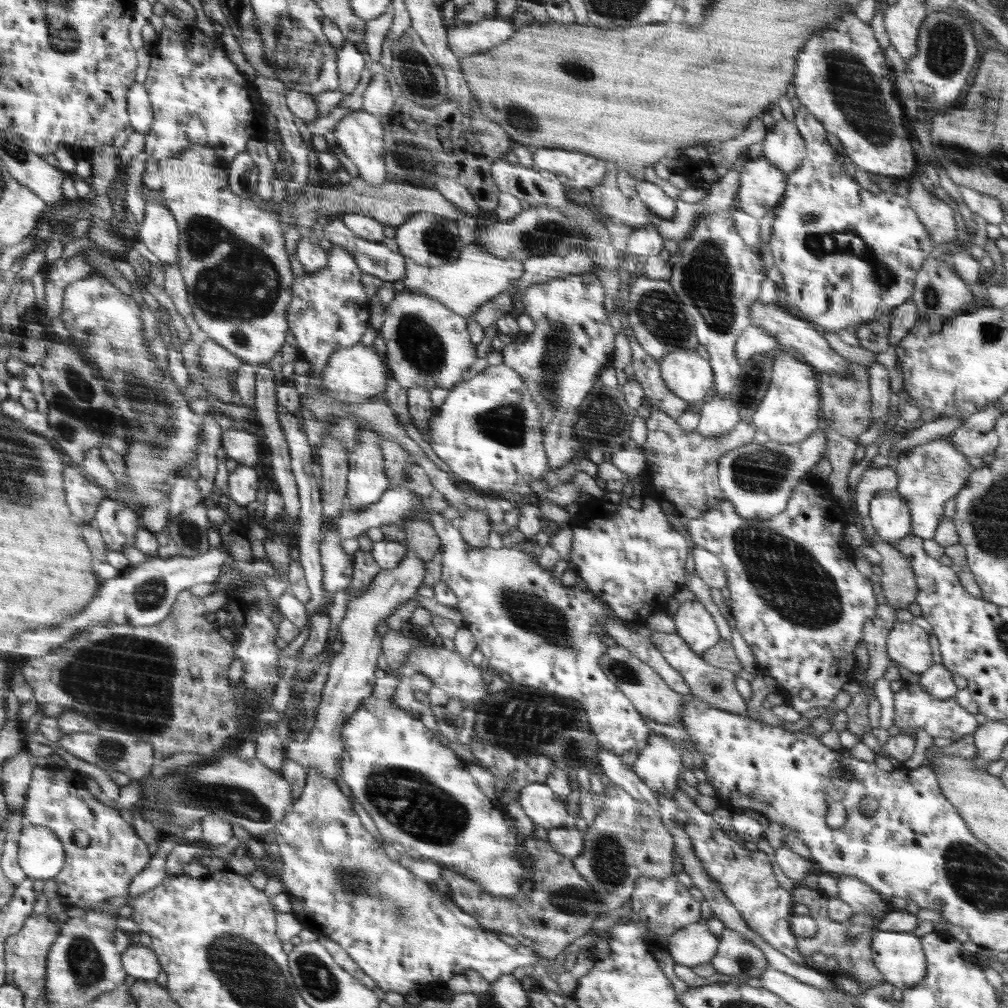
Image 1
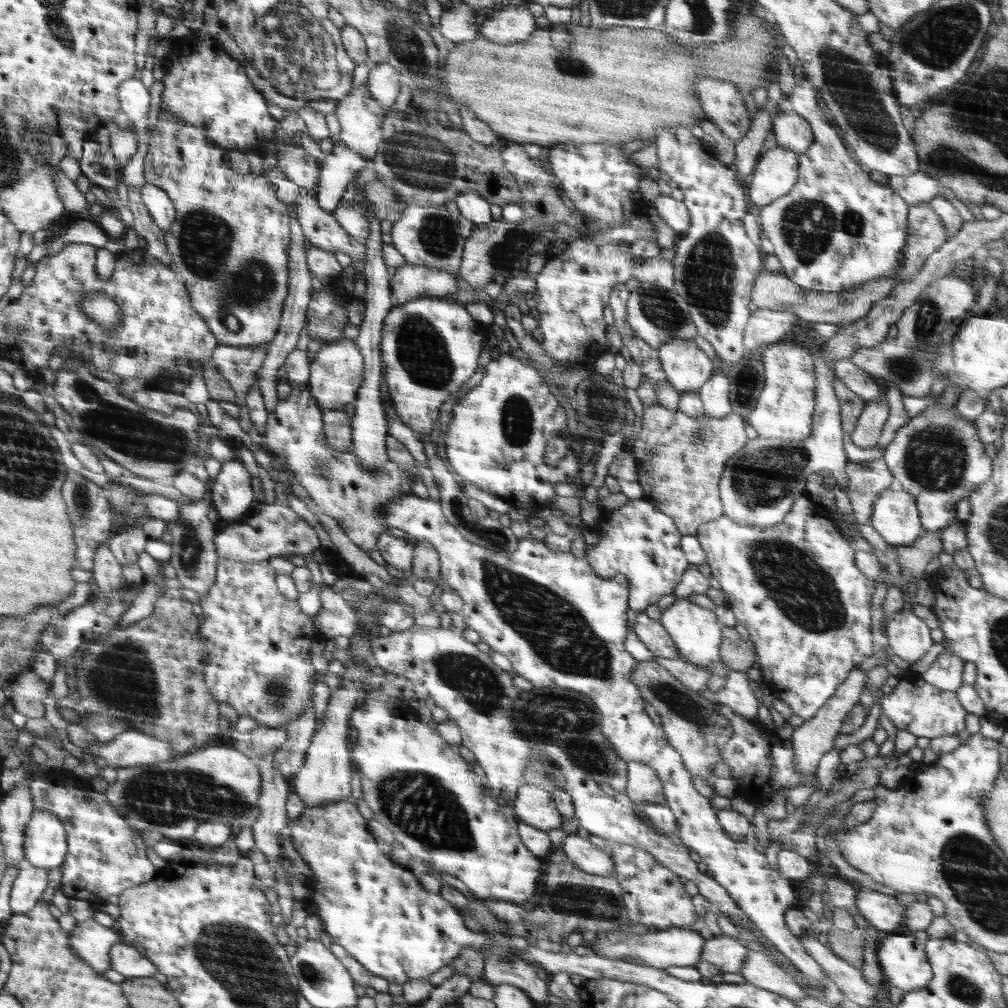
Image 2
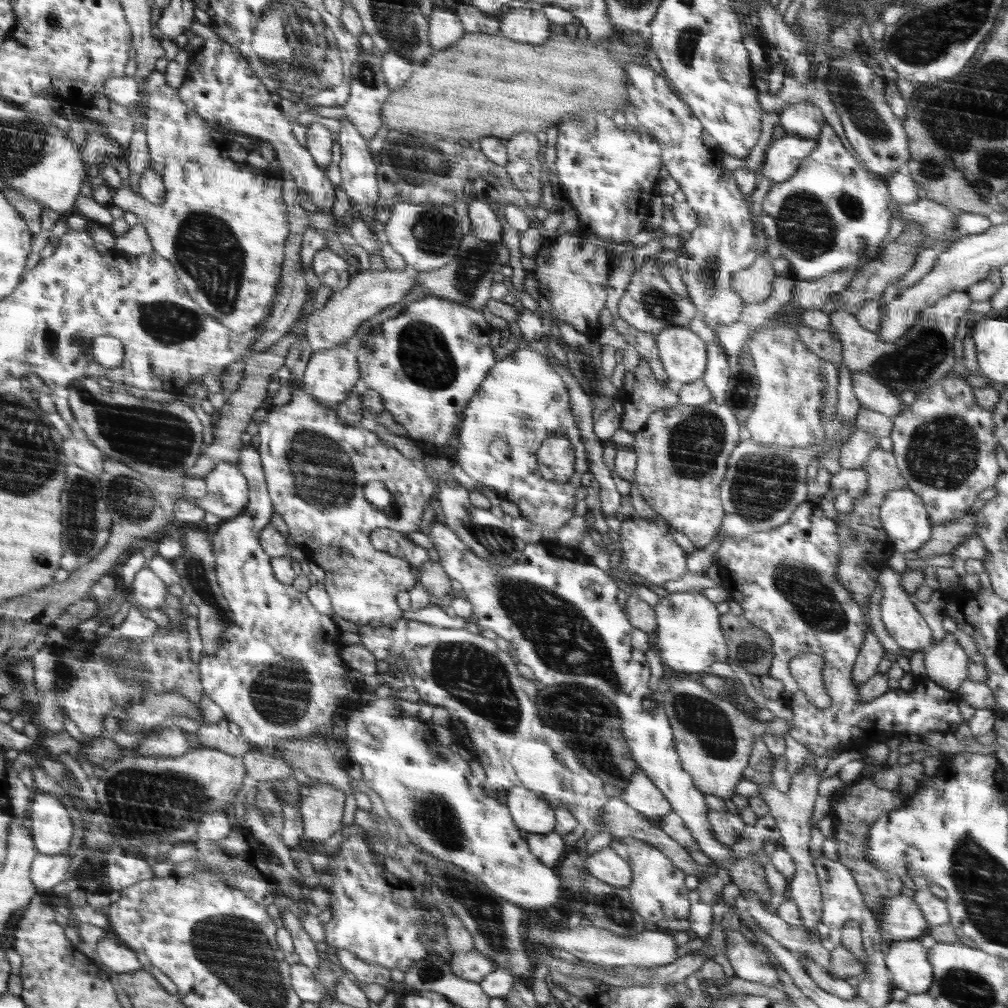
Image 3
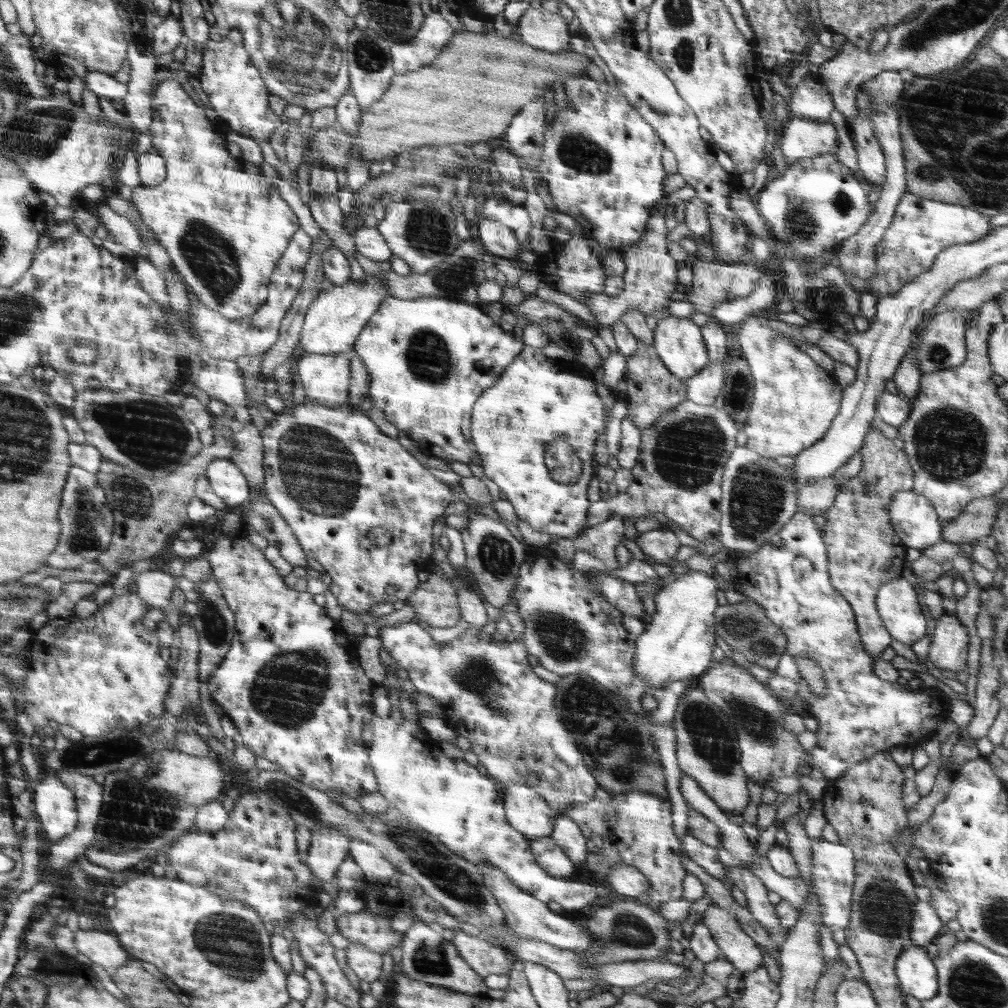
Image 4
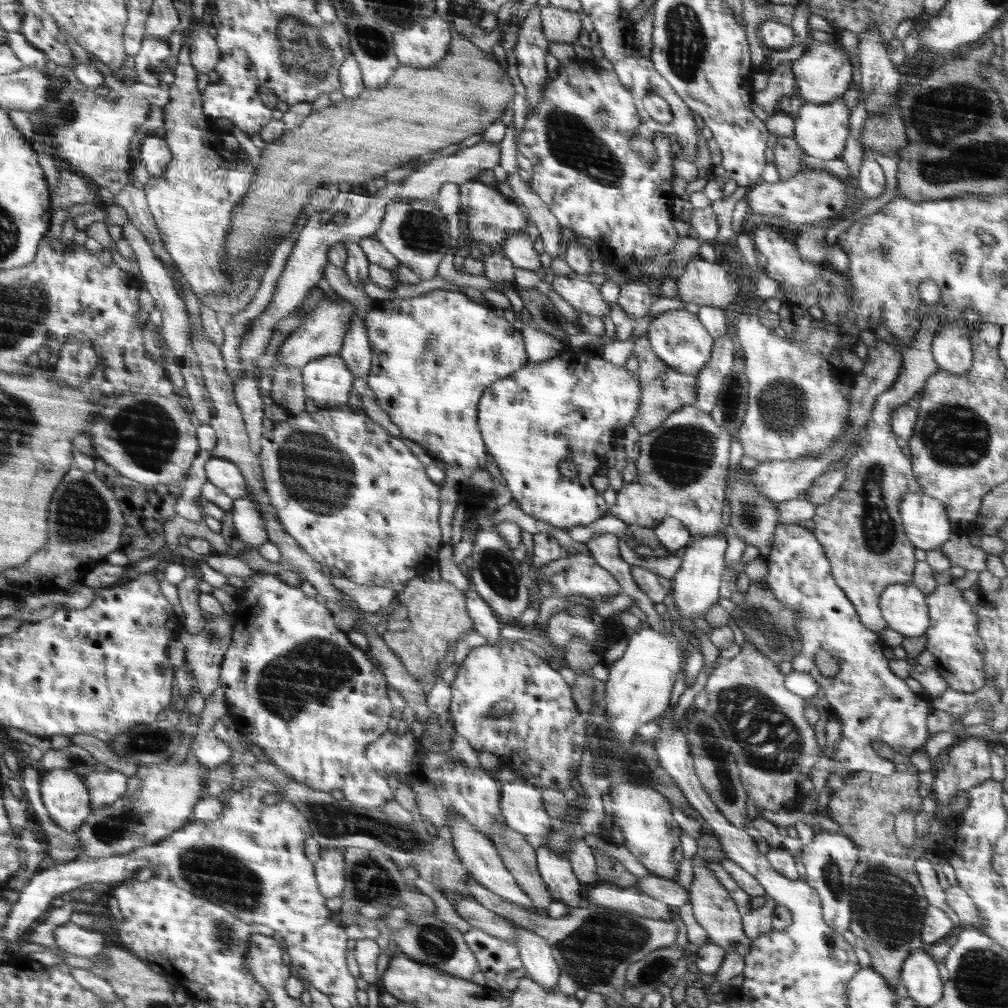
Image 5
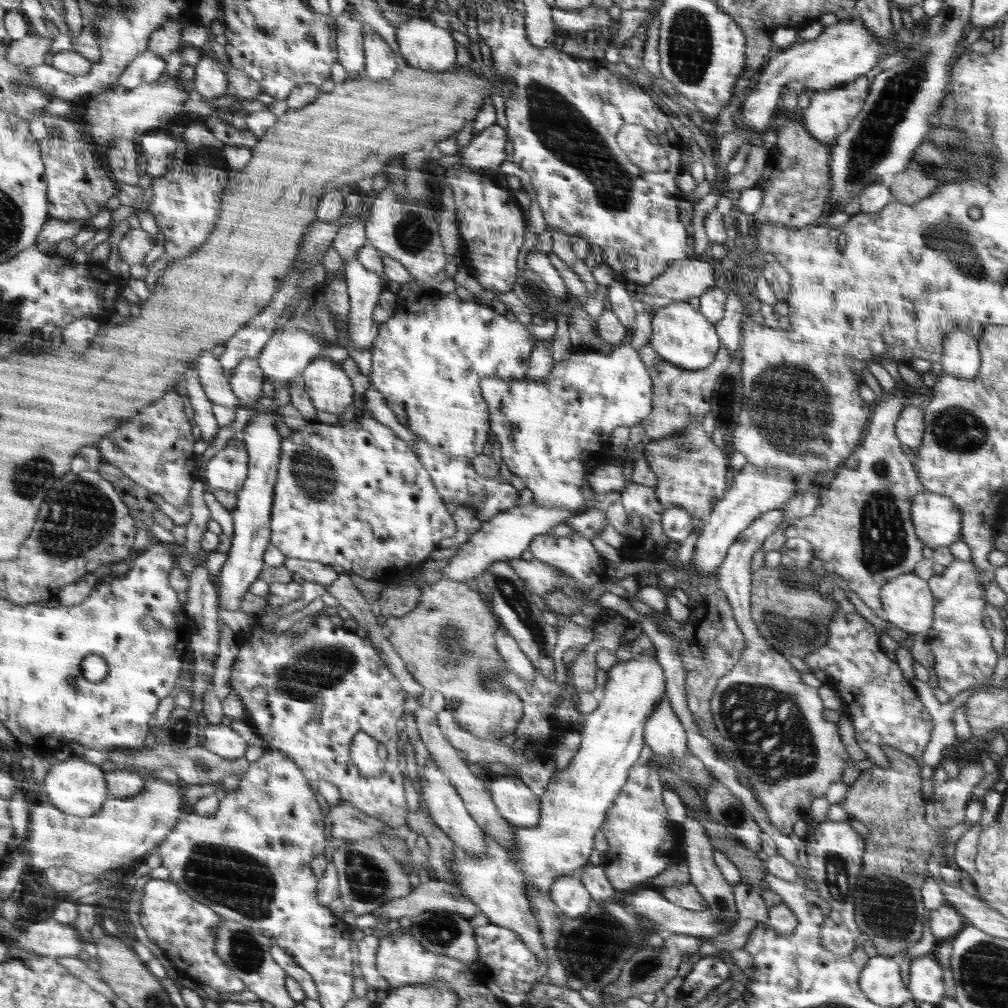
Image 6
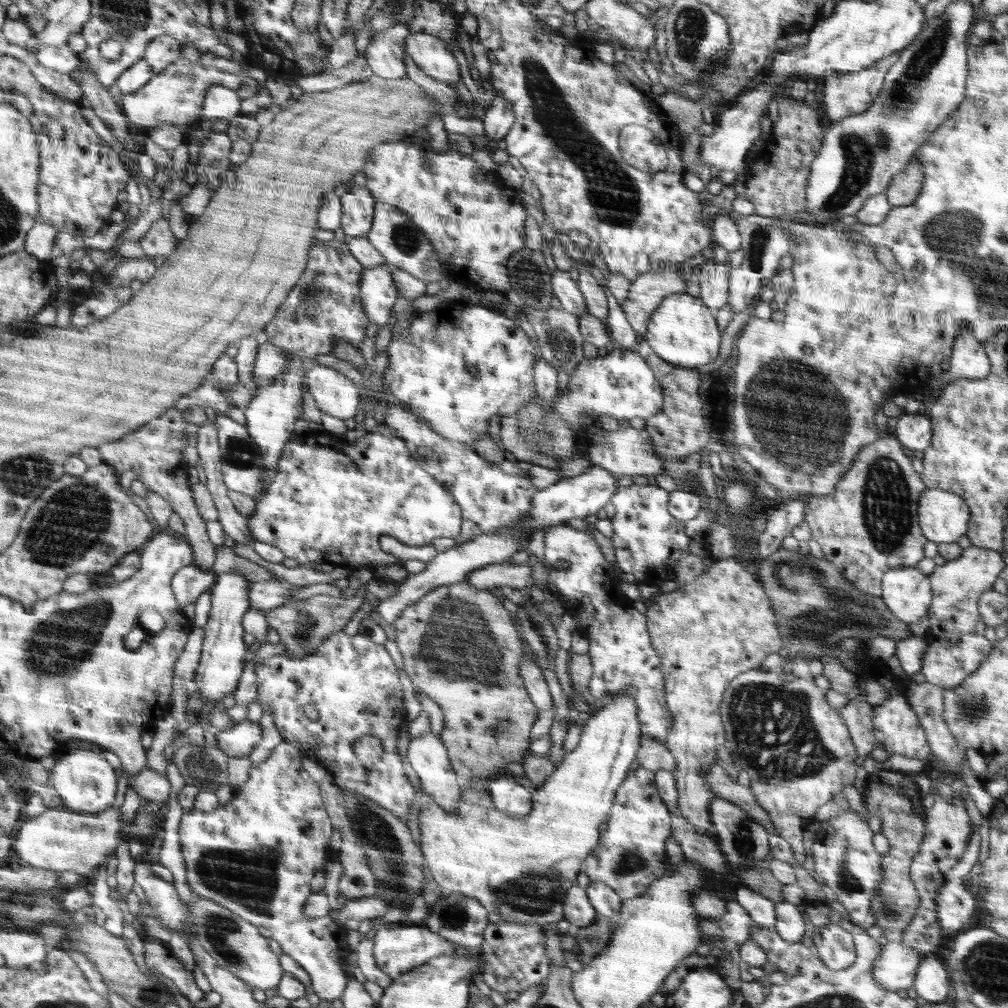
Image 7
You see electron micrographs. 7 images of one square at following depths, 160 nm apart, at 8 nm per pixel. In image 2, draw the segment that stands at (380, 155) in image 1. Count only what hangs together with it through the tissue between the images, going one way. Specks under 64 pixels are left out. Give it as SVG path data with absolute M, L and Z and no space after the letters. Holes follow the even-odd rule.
M366 85L355 88L336 103L334 114L340 122L340 143L372 161L381 142L381 128L388 110L370 97Z

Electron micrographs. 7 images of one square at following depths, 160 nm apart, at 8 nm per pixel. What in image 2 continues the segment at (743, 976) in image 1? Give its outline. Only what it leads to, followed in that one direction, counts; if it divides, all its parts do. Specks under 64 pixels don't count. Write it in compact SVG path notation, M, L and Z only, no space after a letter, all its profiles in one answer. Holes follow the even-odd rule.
M722 934L705 941L700 958L718 966L722 973L739 973L747 959L747 949L740 939Z

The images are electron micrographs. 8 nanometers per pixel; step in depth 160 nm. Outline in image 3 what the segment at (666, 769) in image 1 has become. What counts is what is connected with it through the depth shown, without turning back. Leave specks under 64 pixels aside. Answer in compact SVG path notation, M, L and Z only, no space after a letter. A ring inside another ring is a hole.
M642 769L632 773L619 797L658 828L659 820L672 812L672 807L662 791L646 776Z

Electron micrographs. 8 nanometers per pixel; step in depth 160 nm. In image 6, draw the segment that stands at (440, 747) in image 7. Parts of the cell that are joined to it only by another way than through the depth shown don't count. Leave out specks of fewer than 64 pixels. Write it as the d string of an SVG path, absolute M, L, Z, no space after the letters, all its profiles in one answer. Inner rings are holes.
M430 758L424 769L424 776L420 776L423 798L430 812L430 816L435 825L450 838L450 841L459 846L462 852L468 856L483 856L487 845L484 844L483 830L474 822L472 815L466 810L464 801L460 798L454 785L443 774L443 770L437 765L437 762Z

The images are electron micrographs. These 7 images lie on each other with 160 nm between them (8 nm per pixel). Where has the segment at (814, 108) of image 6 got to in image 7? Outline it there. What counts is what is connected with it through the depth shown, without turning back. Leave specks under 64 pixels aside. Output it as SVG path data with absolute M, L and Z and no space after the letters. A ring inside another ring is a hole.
M894 52L886 58L877 60L874 64L868 66L868 69L850 73L832 73L832 75L826 76L822 103L817 105L825 123L827 125L838 123L844 118L865 112L878 97L878 93L884 86L886 74L898 57L899 53Z

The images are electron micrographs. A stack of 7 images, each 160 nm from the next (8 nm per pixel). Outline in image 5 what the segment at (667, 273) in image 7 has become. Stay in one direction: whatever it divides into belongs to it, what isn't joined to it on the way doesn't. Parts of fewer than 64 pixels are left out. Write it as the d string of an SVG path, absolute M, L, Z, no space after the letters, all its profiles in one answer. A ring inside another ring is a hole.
M696 257L684 268L677 280L678 295L674 298L685 302L694 302L698 306L719 306L725 308L736 293L736 274L715 262Z

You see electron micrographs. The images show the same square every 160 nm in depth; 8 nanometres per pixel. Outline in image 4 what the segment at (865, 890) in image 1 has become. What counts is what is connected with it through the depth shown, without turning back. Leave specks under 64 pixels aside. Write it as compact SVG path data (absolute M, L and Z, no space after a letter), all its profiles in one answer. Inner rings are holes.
M916 901L911 920L910 940L917 947L926 947L946 930L941 918L930 903Z

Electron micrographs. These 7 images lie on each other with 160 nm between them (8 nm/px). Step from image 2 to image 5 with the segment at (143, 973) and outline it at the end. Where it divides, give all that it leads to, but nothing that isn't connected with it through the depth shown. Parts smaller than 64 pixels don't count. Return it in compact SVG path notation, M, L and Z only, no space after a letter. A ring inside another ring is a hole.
M70 921L55 928L53 938L64 953L89 959L102 958L107 947L104 936L95 928L87 929Z

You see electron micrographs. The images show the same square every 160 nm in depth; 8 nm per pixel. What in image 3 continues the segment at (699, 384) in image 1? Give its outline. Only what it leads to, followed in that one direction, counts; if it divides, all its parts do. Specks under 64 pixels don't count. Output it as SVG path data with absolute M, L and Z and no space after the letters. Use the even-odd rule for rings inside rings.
M665 327L654 336L659 360L669 380L682 384L703 378L707 362L707 344L689 327Z

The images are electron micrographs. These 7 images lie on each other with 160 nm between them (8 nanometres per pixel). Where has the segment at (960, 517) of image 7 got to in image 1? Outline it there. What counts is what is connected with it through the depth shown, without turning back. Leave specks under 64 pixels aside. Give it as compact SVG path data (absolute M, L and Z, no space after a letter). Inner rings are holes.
M883 491L870 501L869 515L876 534L884 541L899 541L911 534L911 514L897 491Z

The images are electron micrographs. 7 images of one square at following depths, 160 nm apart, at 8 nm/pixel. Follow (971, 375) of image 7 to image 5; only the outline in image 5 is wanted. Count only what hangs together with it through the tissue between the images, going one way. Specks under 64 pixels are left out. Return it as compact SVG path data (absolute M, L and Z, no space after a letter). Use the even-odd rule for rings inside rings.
M962 323L941 325L934 335L931 344L933 360L939 366L939 371L952 374L966 373L974 362L968 332L972 327Z

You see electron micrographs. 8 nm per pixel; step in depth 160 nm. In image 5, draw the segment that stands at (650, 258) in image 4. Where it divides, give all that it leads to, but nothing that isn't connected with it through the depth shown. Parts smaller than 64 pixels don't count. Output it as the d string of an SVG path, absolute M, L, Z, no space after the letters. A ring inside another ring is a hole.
M555 275L552 290L578 311L584 311L596 318L609 314L611 305L601 295L599 286L582 275Z

